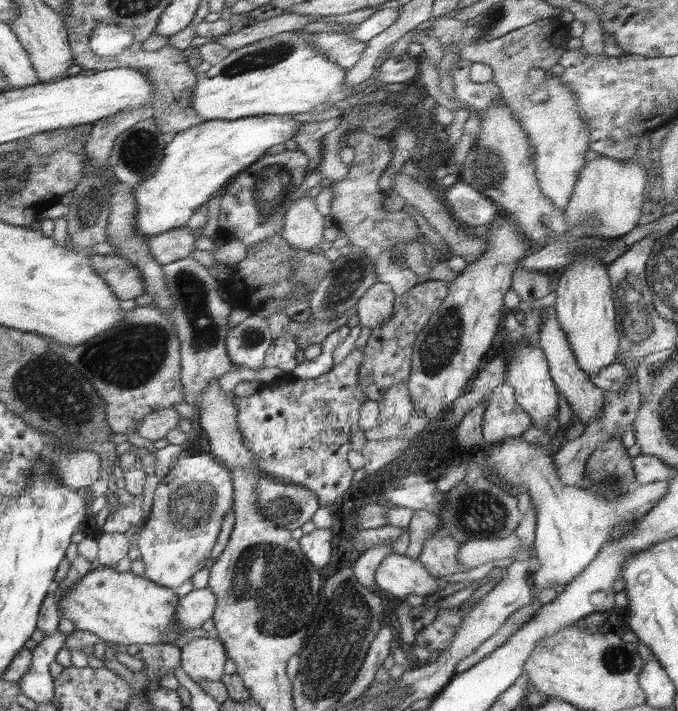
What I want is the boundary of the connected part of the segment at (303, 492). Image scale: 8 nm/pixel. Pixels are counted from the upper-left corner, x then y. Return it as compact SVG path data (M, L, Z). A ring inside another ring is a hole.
M261 478L257 482L256 492L259 496L257 505L260 508L260 514L264 514L266 520L272 520L278 528L290 532L312 521L315 512L320 510L320 508L324 508L324 506L320 506L319 496L316 496L316 493L309 488L302 488L302 486L297 484L284 483L280 479Z

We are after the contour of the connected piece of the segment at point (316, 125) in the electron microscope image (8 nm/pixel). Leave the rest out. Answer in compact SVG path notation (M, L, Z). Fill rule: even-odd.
M328 120L324 122L308 122L300 124L301 128L293 139L298 143L298 148L307 156L309 170L316 170L321 162L323 153L323 136L333 130L328 130Z

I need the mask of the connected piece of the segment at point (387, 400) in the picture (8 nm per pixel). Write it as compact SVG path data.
M408 382L395 384L391 387L391 390L385 393L382 400L378 400L378 424L382 424L389 418L397 418L400 424L407 424L409 418L414 414L407 384Z

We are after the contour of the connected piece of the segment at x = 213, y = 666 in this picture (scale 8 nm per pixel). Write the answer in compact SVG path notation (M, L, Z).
M198 637L182 648L182 668L196 683L199 680L216 680L224 676L226 650L216 637Z

